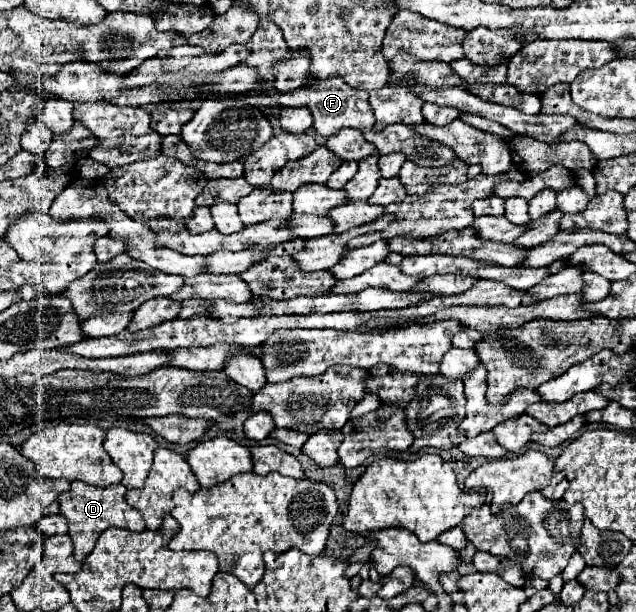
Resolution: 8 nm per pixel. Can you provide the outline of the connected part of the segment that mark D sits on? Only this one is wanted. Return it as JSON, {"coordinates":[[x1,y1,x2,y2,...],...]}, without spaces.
{"coordinates":[[73,481,71,489,61,493,59,505,61,505,61,513,65,515,65,519,69,523,69,535,73,539,73,547,75,547,73,555,77,561,83,561,93,551,97,537,109,527,121,527,127,531,145,531,145,521,137,509,127,505,125,491,127,489,121,483,99,489,99,487,81,483,81,481]]}

